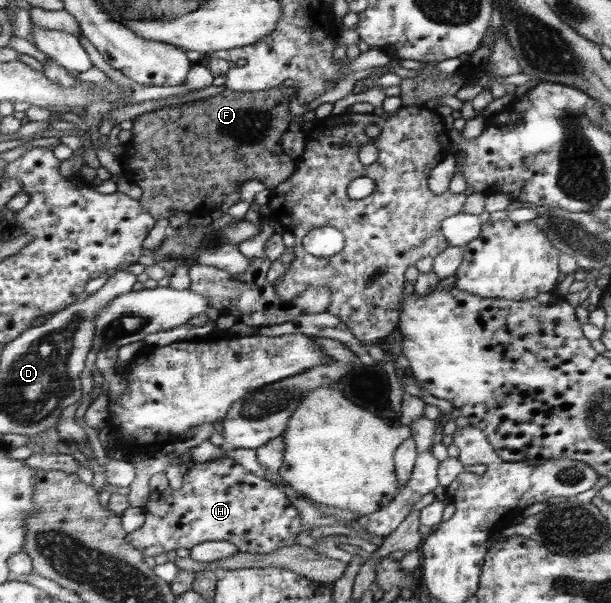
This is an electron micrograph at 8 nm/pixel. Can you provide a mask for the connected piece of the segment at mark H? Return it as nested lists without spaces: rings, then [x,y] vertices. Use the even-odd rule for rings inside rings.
[[[226,456],[195,463],[189,473],[183,476],[183,485],[180,489],[172,490],[168,487],[164,491],[151,491],[144,509],[146,514],[144,525],[128,534],[128,542],[140,550],[143,556],[153,558],[160,554],[168,554],[172,550],[181,548],[190,550],[204,542],[218,541],[230,542],[240,552],[269,554],[278,548],[295,544],[294,538],[298,536],[302,524],[298,510],[290,504],[284,492],[276,488],[276,484],[246,472],[234,459]]]

